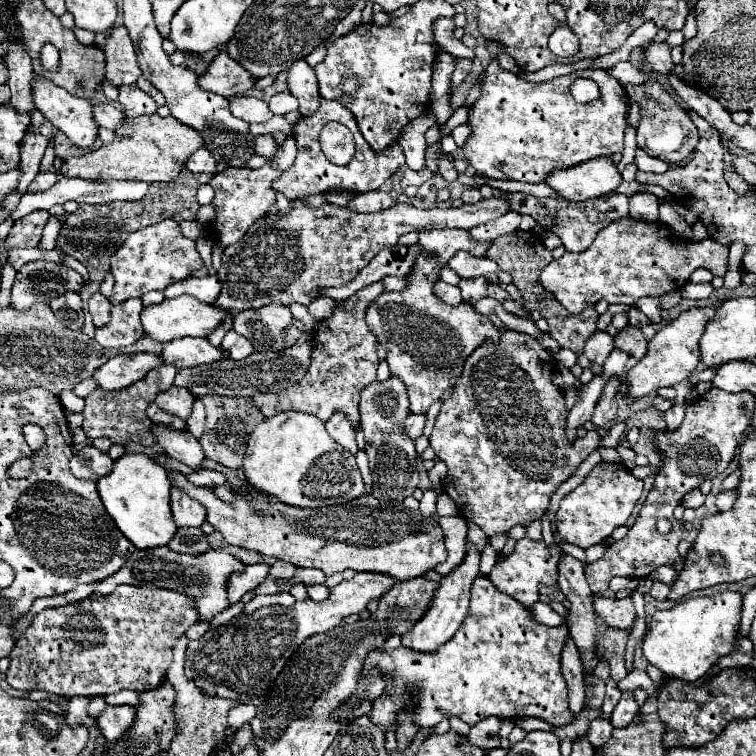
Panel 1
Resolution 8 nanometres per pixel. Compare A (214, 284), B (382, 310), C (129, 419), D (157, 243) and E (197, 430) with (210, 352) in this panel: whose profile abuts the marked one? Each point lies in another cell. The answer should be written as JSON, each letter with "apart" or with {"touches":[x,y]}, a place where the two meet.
{"A":"apart","B":"apart","C":{"touches":[171,364]},"D":"apart","E":"apart"}

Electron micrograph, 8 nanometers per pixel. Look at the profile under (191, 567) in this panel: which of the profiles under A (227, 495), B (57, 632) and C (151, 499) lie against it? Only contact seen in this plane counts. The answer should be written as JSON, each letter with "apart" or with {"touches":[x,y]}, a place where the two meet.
{"A":"apart","B":{"touches":[157,587]},"C":{"touches":[150,548]}}

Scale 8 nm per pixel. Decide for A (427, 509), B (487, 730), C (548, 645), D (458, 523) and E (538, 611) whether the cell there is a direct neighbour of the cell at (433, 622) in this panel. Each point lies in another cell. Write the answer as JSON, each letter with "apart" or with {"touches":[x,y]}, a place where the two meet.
{"A":"apart","B":"apart","C":{"touches":[456,629]},"D":{"touches":[461,562]},"E":"apart"}

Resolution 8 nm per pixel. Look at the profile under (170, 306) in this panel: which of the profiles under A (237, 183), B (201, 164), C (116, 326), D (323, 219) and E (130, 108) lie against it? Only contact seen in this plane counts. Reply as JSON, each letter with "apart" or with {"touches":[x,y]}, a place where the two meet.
{"A":"apart","B":"apart","C":{"touches":[141,322]},"D":{"touches":[221,308]},"E":"apart"}

